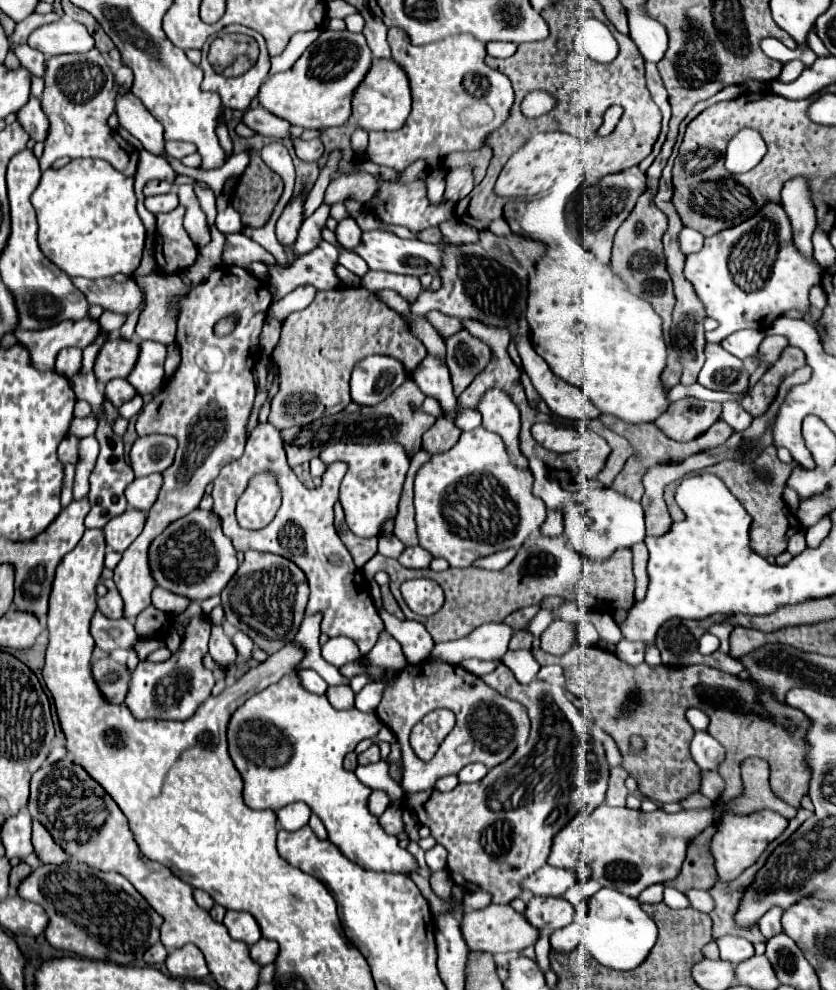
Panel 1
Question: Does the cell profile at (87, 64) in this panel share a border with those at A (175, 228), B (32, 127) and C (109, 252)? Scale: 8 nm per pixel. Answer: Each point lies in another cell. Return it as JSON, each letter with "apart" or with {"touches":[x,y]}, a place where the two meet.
{"A":"apart","B":{"touches":[47,118]},"C":{"touches":[107,162]}}

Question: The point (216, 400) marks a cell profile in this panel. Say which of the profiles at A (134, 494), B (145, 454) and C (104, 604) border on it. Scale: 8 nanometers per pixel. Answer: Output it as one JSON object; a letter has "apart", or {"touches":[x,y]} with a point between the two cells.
{"A":{"touches":[158,494]},"B":{"touches":[171,436]},"C":{"touches":[120,596]}}

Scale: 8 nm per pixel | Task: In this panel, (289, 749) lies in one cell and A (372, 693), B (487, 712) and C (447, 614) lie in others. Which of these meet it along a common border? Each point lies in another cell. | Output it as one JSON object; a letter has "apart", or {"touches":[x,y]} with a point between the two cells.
{"A":{"touches":[363,710]},"B":{"touches":[379,719]},"C":"apart"}

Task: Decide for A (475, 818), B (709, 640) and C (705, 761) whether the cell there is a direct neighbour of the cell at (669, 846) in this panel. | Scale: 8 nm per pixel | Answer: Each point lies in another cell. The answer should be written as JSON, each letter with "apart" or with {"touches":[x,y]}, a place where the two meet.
{"A":{"touches":[567,824]},"B":"apart","C":"apart"}

